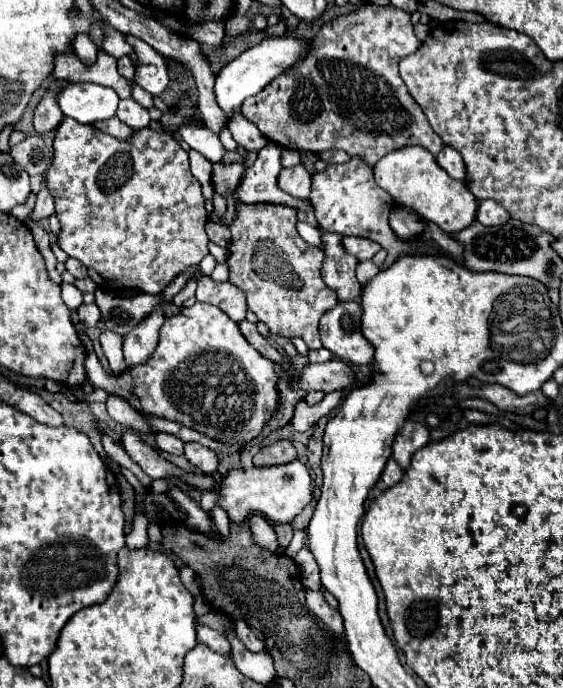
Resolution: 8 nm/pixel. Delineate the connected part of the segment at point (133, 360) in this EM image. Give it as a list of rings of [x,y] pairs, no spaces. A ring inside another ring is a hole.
[[[163,309],[161,313],[155,313],[149,317],[149,321],[143,321],[133,329],[133,333],[127,333],[123,337],[123,353],[125,353],[125,363],[127,367],[137,367],[143,365],[151,353],[157,349],[159,343],[159,329],[163,325]]]

